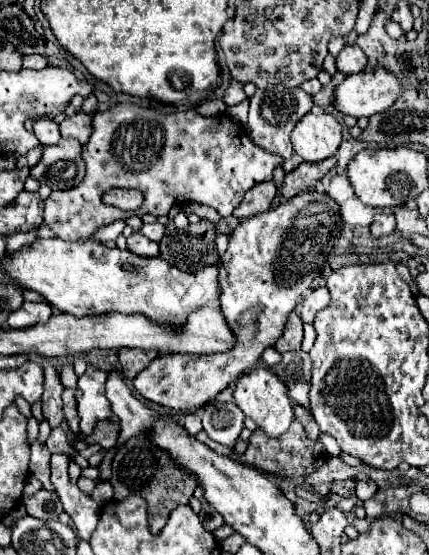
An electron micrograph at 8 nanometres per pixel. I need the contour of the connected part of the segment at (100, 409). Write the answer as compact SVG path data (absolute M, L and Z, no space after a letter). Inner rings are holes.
M88 366L84 376L78 380L78 392L76 392L76 402L78 402L78 414L80 414L80 430L84 436L92 434L92 428L98 420L110 418L110 402L104 396L104 382L106 382L106 372L96 370Z

